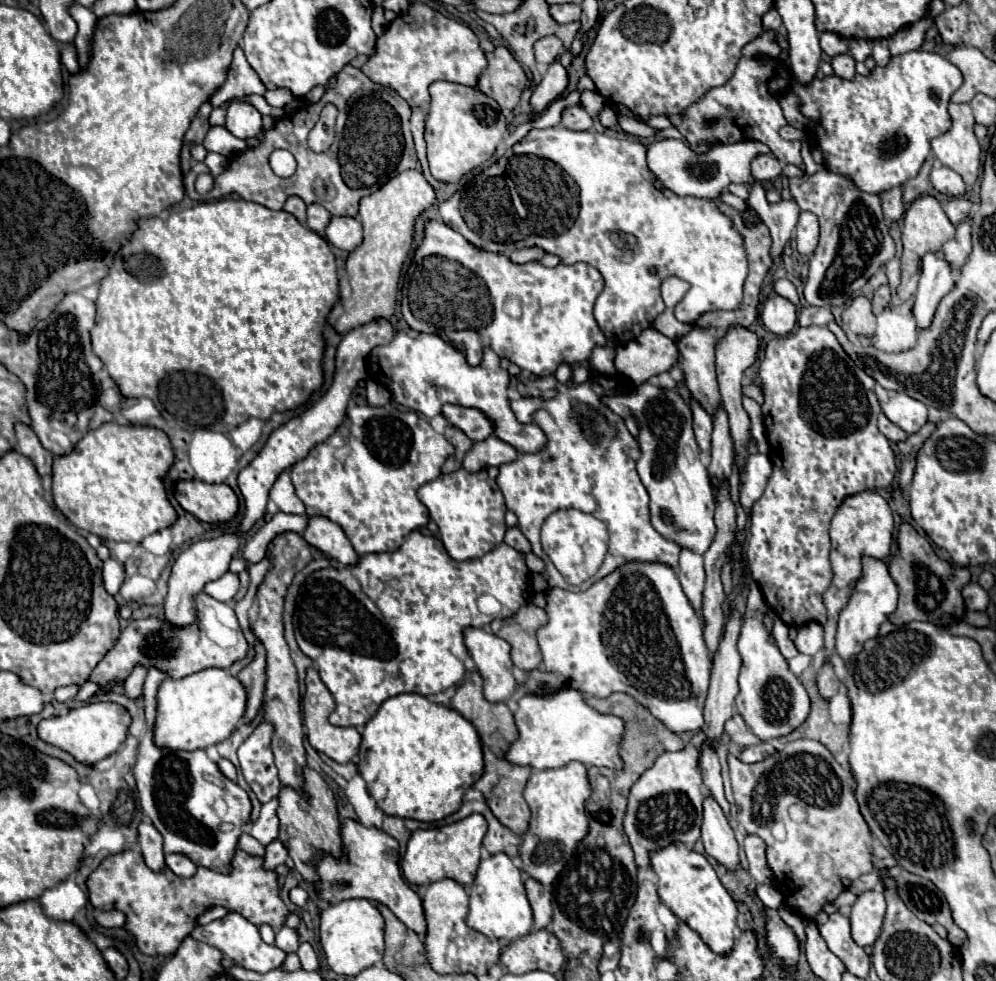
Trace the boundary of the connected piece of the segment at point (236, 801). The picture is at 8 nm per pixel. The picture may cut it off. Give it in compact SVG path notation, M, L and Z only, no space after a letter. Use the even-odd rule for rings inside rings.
M156 667L148 669L148 677L144 681L144 711L146 711L146 735L140 741L138 747L138 761L134 765L134 777L138 783L138 793L140 793L140 805L144 815L152 821L152 825L160 831L160 835L164 837L164 853L182 853L186 855L194 865L212 869L216 873L228 873L230 871L230 863L232 857L236 853L238 847L238 839L240 839L240 827L250 819L250 799L246 795L244 789L240 789L236 783L232 783L230 779L226 779L218 765L206 755L204 749L196 749L196 751L172 751L172 749L160 749L154 745L152 739L152 725L156 719L156 691L160 687L160 683L168 679L168 673ZM216 801L224 801L224 817L222 813L216 811ZM224 823L232 823L234 829L230 833L222 831Z

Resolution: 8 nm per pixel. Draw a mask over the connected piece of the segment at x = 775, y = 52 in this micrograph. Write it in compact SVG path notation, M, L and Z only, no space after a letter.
M762 31L754 41L744 45L742 55L744 57L754 57L754 55L764 53L764 55L770 55L770 57L780 57L782 49L780 49L780 45L776 41L776 35L778 35L776 31Z

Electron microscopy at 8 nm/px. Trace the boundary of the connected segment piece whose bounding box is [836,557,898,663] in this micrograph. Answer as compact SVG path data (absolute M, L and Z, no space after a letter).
M864 557L862 561L864 573L862 579L856 583L852 597L848 601L848 605L842 609L840 613L840 621L838 621L838 633L836 633L836 653L848 663L854 655L858 655L864 649L864 643L872 637L878 635L880 625L884 621L888 621L890 613L896 609L896 601L898 601L898 589L896 583L892 581L888 567L884 561L876 561L872 557Z

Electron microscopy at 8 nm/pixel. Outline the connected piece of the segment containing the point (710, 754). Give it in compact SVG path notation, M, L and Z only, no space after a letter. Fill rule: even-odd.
M710 741L704 743L702 757L700 757L700 769L702 769L702 783L714 797L714 801L722 807L724 815L730 817L730 805L724 797L724 787L722 787L722 775L720 775L720 763L718 755L714 749L710 749Z

